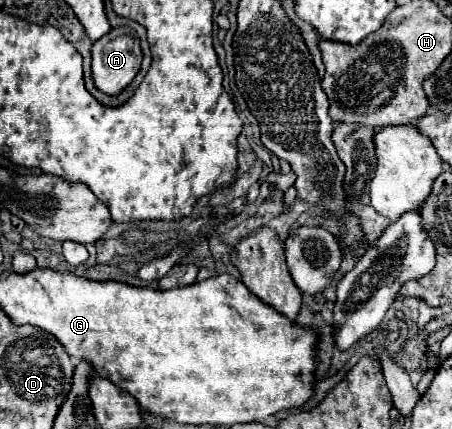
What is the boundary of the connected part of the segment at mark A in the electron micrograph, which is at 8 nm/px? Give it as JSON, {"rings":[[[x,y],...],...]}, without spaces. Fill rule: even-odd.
{"rings":[[[113,28],[101,42],[91,48],[93,82],[99,92],[117,96],[131,84],[141,66],[139,38],[131,36],[127,28]]]}

